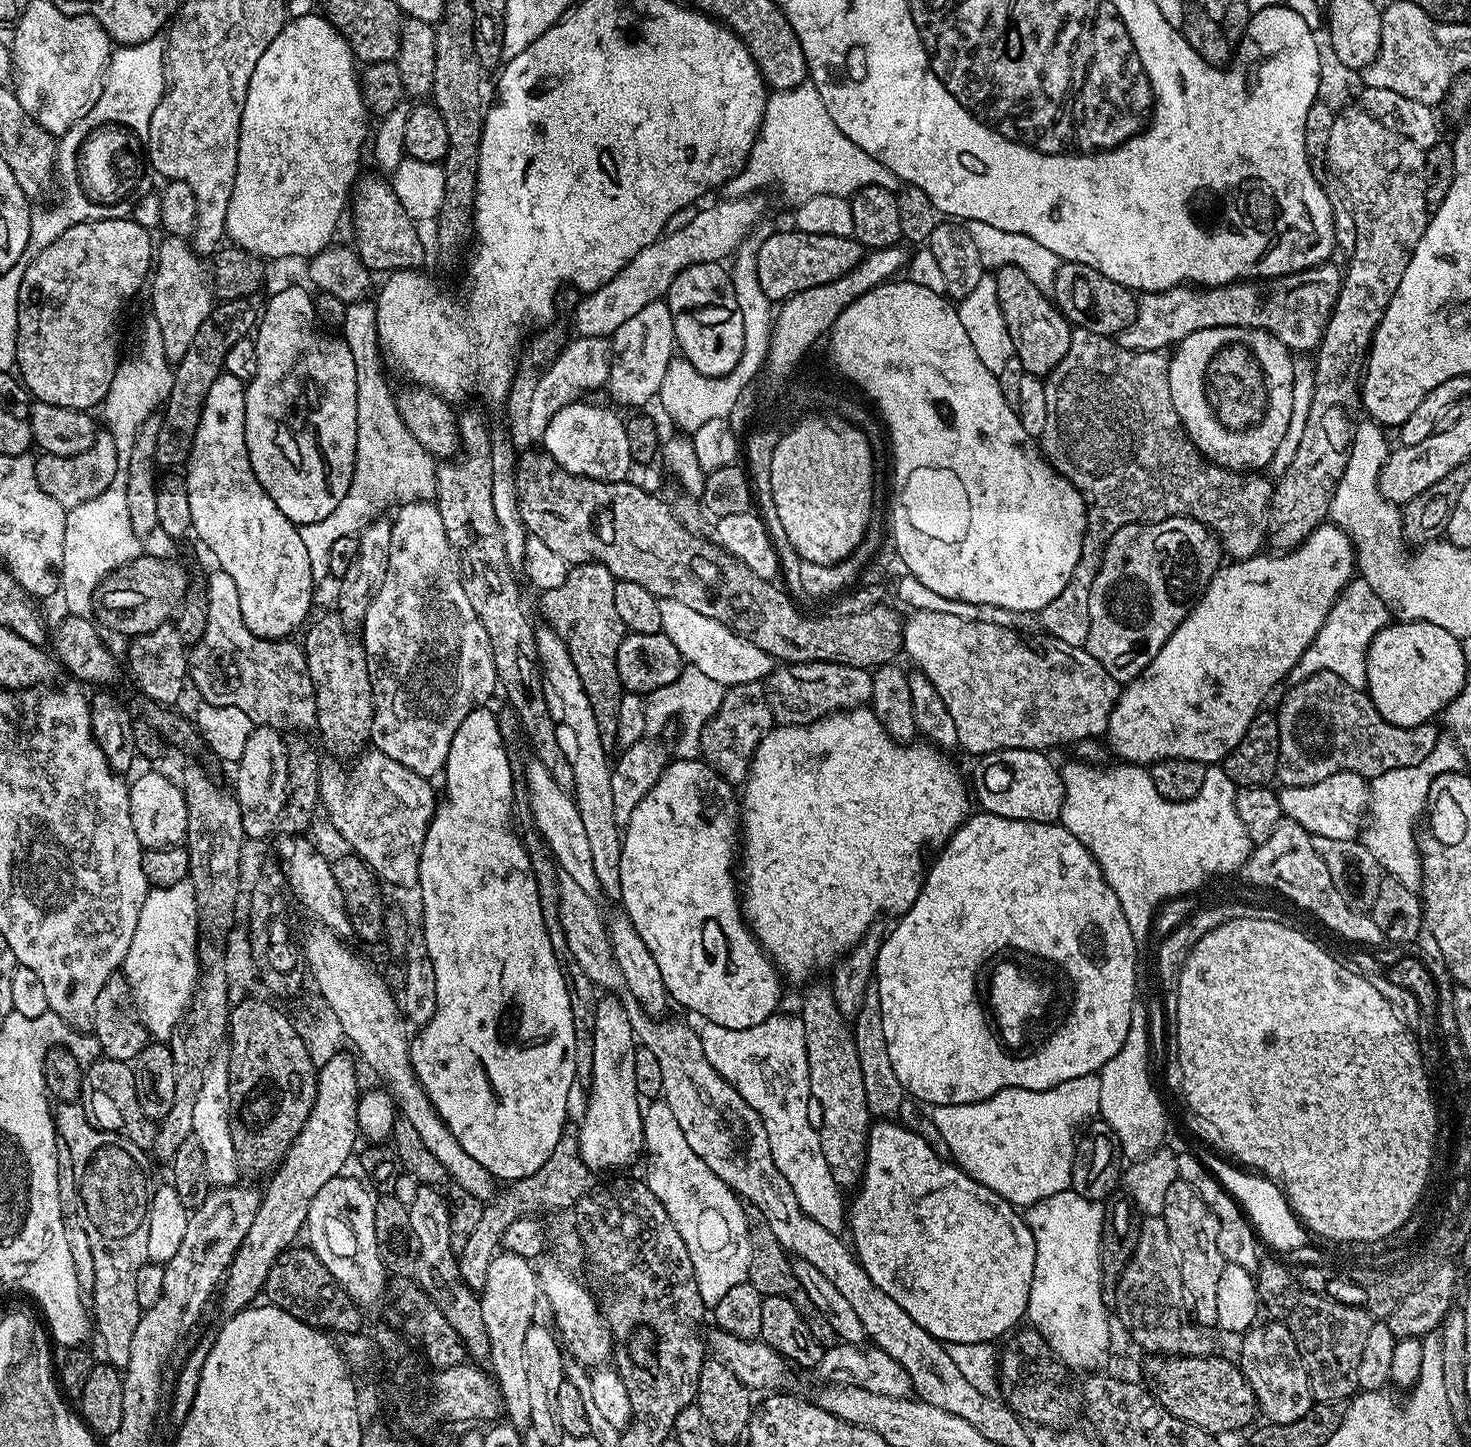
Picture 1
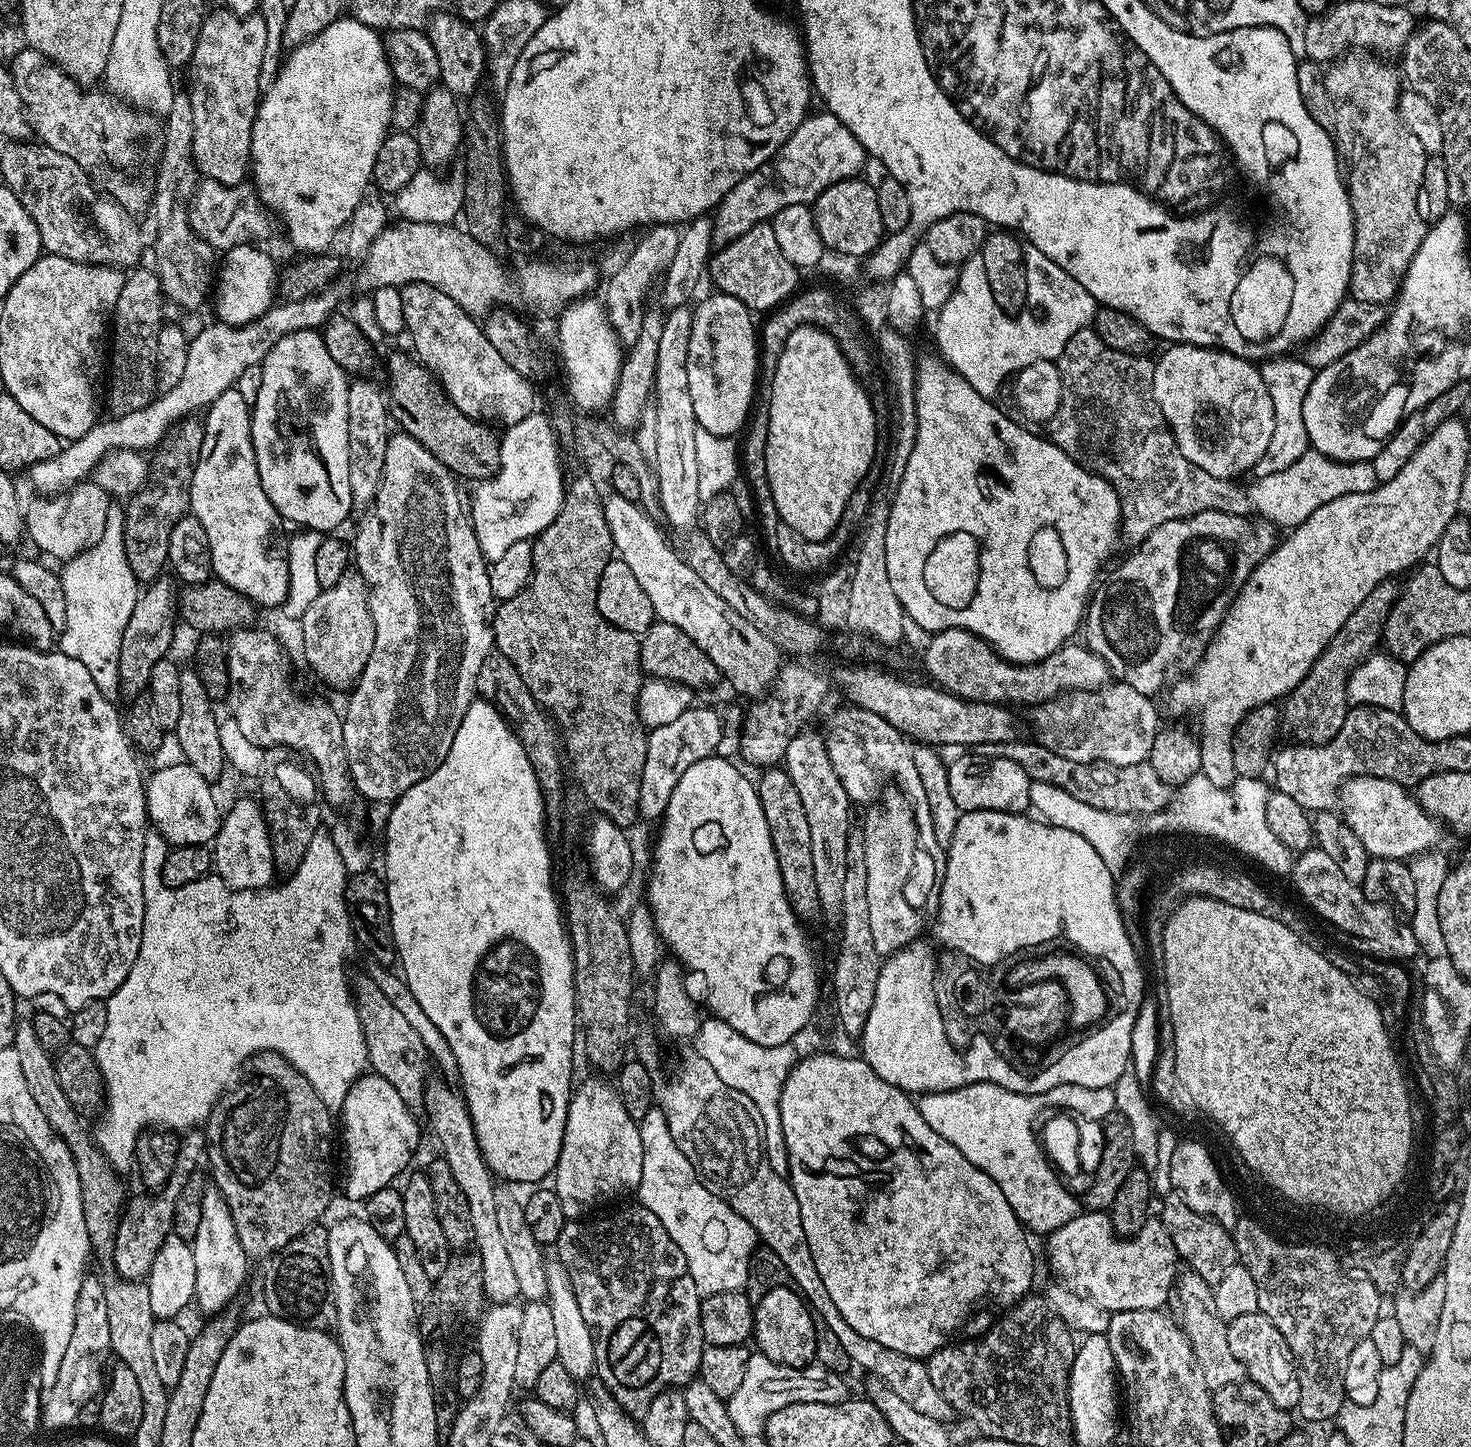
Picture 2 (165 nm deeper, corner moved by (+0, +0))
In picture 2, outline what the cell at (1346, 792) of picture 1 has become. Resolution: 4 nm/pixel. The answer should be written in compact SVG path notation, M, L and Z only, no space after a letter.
M1363 774L1350 775L1341 781L1341 784L1337 787L1336 796L1337 794L1340 804L1338 812L1341 819L1347 828L1351 829L1351 832L1363 842L1363 846L1367 850L1369 857L1390 857L1392 859L1406 860L1429 849L1430 844L1427 844L1427 841L1430 838L1428 832L1430 830L1431 819L1424 812L1419 801L1415 797L1412 798L1409 795L1411 793L1395 780Z

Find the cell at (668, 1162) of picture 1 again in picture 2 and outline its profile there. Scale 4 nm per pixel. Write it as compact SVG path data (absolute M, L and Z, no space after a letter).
M652 1107L646 1114L646 1118L642 1118L638 1123L641 1132L642 1150L645 1151L642 1156L642 1161L644 1161L644 1178L642 1179L642 1186L640 1190L644 1193L646 1207L658 1214L658 1218L660 1219L660 1222L664 1224L666 1232L672 1236L674 1242L676 1242L681 1248L682 1254L685 1256L686 1262L688 1263L687 1275L693 1280L693 1289L695 1289L701 1297L722 1294L723 1292L741 1291L741 1289L743 1289L748 1283L748 1263L752 1260L753 1248L757 1247L758 1244L758 1237L756 1233L752 1231L752 1228L746 1222L746 1218L742 1218L738 1215L738 1213L733 1210L730 1205L722 1199L722 1197L713 1194L711 1187L700 1179L699 1172L697 1172L695 1166L693 1166L686 1158L686 1154L682 1154L680 1145L676 1143L676 1140L670 1134L664 1113L660 1111L659 1107Z

